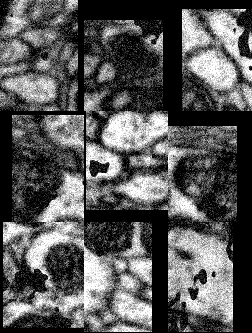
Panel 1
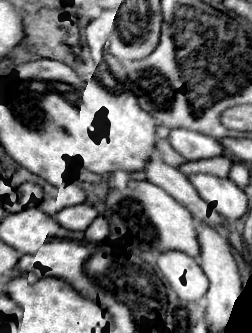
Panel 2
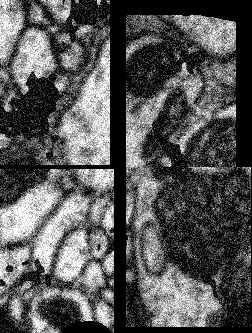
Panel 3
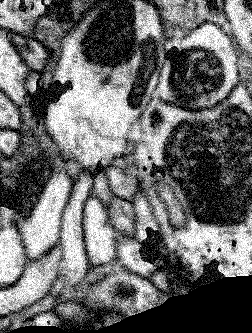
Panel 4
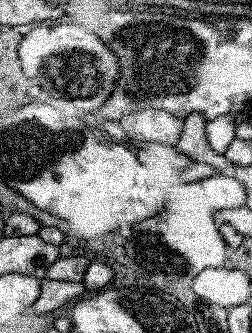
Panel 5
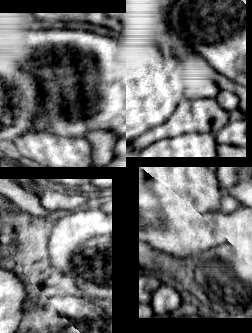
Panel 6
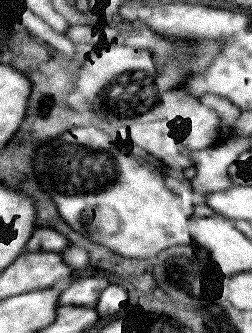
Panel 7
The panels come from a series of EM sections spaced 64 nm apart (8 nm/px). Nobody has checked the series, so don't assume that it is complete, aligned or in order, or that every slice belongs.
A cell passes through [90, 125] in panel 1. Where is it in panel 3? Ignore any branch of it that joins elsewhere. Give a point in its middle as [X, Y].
[37, 15]

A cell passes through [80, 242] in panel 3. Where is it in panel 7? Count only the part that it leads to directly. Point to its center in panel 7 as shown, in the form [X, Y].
[251, 204]

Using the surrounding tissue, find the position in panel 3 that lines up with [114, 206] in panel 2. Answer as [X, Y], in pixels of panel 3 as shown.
[24, 150]

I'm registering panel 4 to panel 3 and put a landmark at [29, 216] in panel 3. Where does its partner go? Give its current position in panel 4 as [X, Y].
[53, 207]

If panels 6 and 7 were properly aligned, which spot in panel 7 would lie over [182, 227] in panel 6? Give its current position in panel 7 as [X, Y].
[134, 227]

